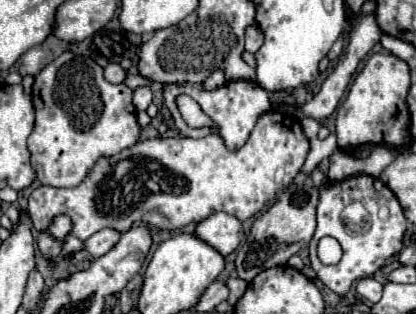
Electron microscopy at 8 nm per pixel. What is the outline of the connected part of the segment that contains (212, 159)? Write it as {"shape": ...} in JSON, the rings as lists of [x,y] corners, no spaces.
{"shape":[[[279,111],[263,113],[239,151],[229,151],[215,133],[203,139],[155,137],[137,141],[117,155],[101,157],[81,185],[71,189],[41,185],[29,195],[27,211],[37,231],[37,247],[45,259],[61,253],[61,241],[49,235],[49,223],[59,215],[71,217],[71,235],[81,241],[105,227],[125,233],[135,223],[159,231],[181,229],[217,211],[245,221],[291,185],[307,151],[309,141],[303,137],[299,119]]]}

